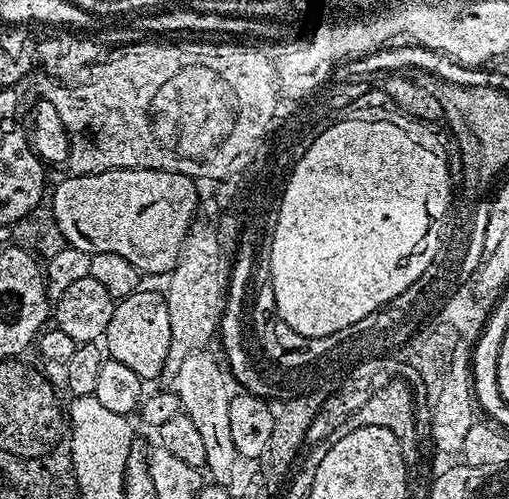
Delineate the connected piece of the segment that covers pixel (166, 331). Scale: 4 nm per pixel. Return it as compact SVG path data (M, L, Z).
M139 288L131 296L120 299L119 304L114 305L111 324L107 324L103 346L111 353L112 361L127 364L135 376L142 380L160 379L161 368L167 357L168 344L171 341L171 327L168 319L165 295L153 290Z

